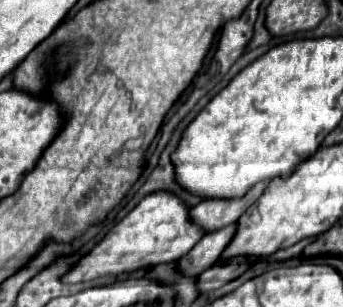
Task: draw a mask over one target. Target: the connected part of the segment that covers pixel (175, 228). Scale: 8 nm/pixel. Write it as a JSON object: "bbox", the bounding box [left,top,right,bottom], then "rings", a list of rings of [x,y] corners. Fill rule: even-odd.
{"bbox":[63,193,203,283],"rings":[[[151,193],[131,209],[85,257],[81,257],[65,275],[63,283],[93,281],[103,275],[117,275],[135,271],[139,267],[155,267],[159,263],[171,263],[183,257],[199,239],[203,229],[191,223],[189,209],[173,193]]]}

